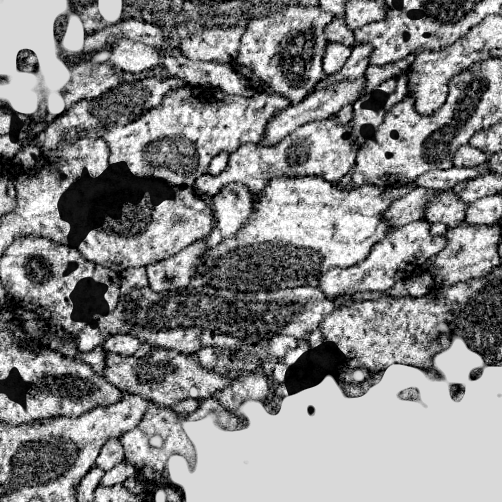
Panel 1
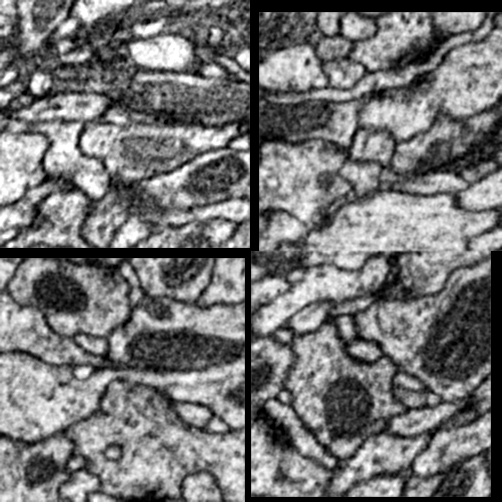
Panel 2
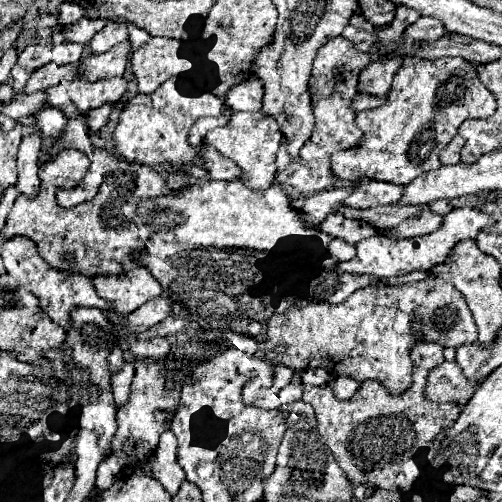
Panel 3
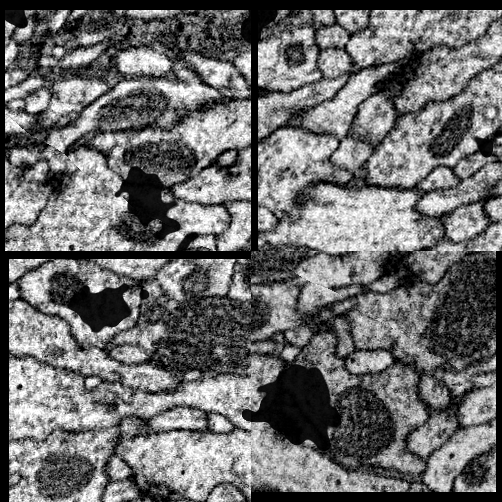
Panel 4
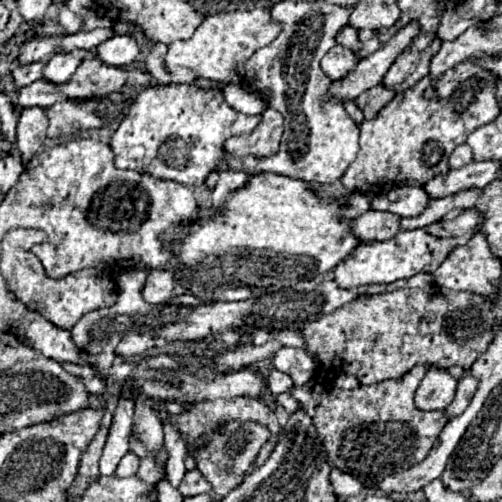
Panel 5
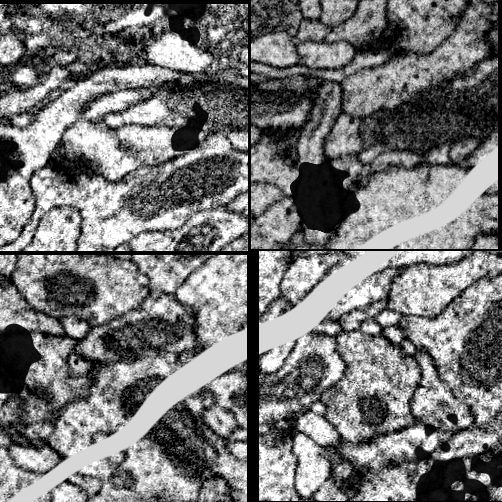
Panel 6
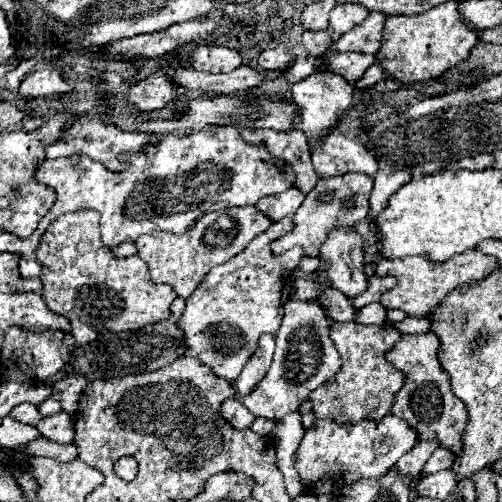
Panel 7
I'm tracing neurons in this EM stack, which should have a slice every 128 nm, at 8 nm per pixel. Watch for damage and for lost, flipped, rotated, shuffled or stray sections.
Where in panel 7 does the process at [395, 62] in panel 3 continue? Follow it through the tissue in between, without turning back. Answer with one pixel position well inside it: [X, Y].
[350, 193]

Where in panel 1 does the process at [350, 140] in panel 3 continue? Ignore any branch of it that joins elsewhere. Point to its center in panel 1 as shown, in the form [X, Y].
[336, 57]

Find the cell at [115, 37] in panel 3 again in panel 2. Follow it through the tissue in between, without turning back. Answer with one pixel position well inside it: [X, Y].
[161, 53]

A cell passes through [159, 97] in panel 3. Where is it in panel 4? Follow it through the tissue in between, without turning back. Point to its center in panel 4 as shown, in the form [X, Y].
[161, 157]

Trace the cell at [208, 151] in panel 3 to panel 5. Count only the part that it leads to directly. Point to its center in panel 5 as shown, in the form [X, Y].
[230, 181]

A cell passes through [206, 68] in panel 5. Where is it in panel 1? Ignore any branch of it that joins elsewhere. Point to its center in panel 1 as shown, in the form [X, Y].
[209, 45]

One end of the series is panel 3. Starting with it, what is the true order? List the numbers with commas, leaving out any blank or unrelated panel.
3, 5, 1, 4, 2, 6, 7

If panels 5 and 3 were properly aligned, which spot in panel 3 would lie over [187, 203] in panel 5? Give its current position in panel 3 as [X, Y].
[181, 195]

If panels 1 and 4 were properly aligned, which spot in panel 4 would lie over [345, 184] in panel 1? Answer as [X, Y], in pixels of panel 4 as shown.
[344, 189]

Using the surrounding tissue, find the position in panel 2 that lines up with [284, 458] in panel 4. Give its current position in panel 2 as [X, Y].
[270, 458]

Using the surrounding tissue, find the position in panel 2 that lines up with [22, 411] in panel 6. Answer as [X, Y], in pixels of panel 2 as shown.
[26, 421]

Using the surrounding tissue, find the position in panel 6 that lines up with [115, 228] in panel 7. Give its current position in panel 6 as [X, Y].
[107, 226]

